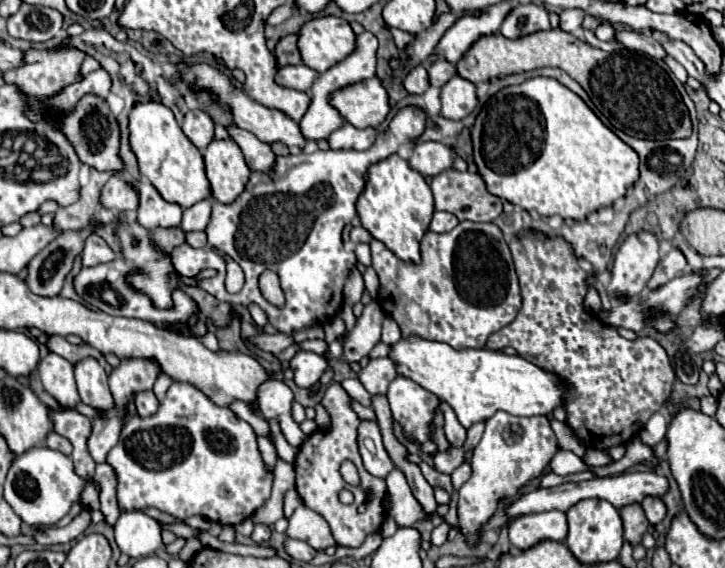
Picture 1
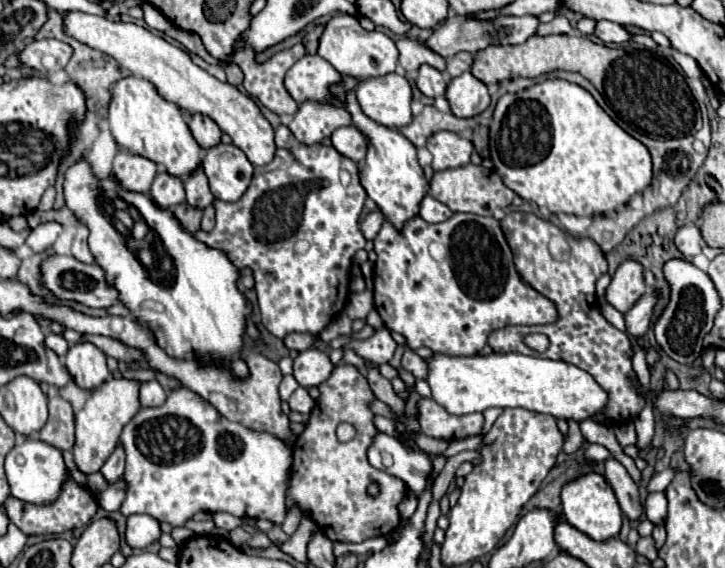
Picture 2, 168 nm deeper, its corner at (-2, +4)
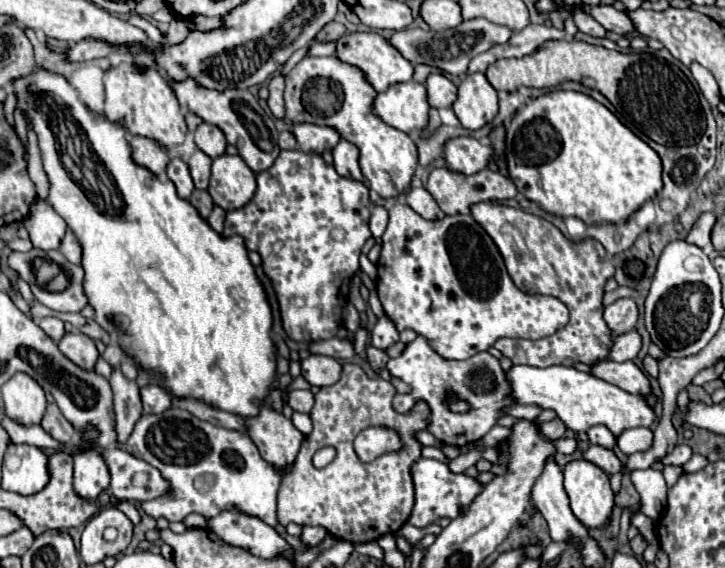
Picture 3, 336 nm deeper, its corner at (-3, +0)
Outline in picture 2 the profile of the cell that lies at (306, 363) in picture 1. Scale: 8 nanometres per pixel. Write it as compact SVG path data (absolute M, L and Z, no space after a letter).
M317 348L313 350L305 350L295 358L293 364L293 376L297 378L297 382L305 388L309 386L319 386L321 382L325 382L331 372L333 372L333 364L329 360L329 356Z

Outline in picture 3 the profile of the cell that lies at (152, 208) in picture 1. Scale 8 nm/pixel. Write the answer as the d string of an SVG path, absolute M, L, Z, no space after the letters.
M172 158L172 160L168 162L166 176L168 176L168 180L174 182L176 192L180 194L180 198L186 200L186 198L192 194L194 184L192 184L192 178L190 178L190 172L188 172L186 162L182 162L180 158Z

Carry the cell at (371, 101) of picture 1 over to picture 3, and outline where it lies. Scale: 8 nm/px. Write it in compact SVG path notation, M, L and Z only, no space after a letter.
M414 80L392 84L372 102L372 112L388 126L402 132L424 130L428 124L428 110L426 88Z

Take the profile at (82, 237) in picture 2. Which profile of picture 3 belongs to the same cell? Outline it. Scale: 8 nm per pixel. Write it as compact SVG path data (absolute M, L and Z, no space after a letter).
M72 230L66 232L64 240L62 240L62 246L60 246L60 252L72 262L72 264L80 264L80 258L82 258L82 246L78 242L78 238L74 236Z

